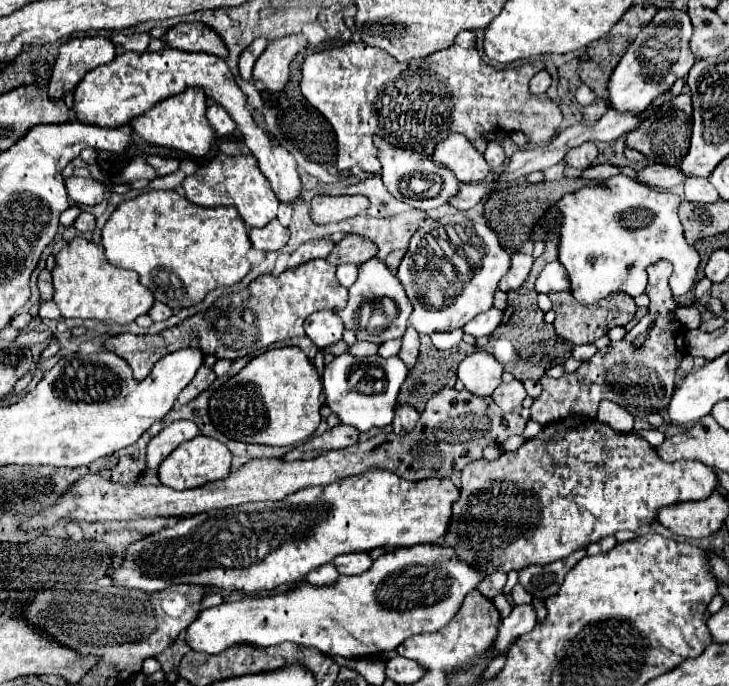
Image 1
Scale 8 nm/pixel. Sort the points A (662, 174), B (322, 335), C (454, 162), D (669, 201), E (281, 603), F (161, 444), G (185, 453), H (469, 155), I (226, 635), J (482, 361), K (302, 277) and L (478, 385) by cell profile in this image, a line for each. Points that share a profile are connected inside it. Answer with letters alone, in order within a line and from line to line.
A
B
C H
D
E I
F
G
J L
K

